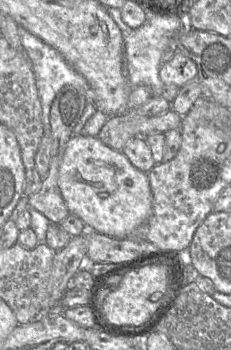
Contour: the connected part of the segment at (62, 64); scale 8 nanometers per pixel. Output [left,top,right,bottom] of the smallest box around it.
[18,25,88,131]

